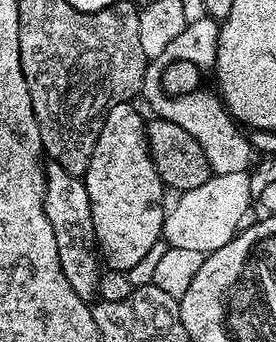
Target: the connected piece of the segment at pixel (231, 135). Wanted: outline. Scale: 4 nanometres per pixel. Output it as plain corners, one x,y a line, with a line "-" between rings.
200,16
194,20
186,21
183,32
167,44
166,50
155,56
145,68
145,79
141,85
143,98
149,101
152,113
159,118
171,120
171,124
179,124
183,132
187,132
203,148
203,156
207,156
207,164
213,174
226,174
227,172
249,172
255,165
255,151
248,140
246,133
238,126
232,114
225,108
224,102
212,89
198,88
189,94
181,94
172,98
161,83
163,72
171,64
179,60
188,60
203,72
209,72
217,65
217,41
221,27
218,19

